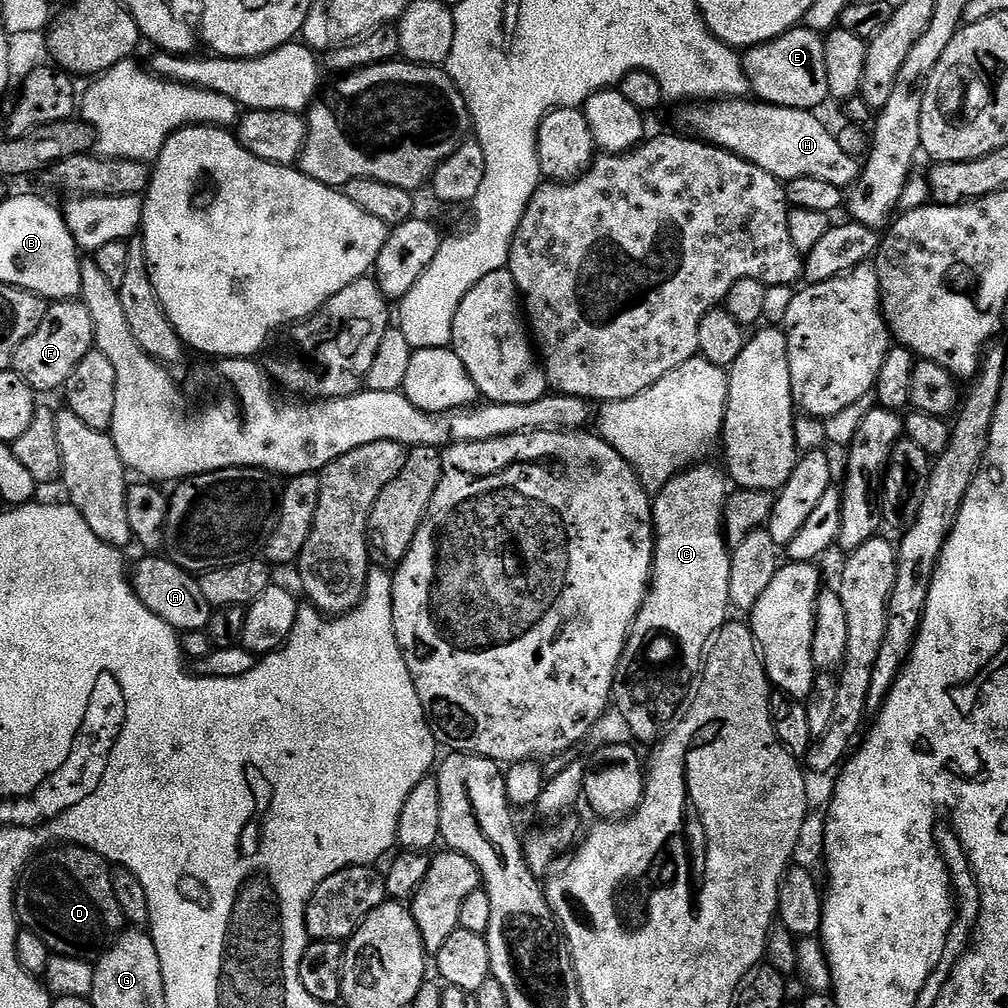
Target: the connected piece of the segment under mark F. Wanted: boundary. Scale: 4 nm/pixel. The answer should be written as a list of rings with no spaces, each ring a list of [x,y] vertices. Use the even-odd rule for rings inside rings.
[[[65,298],[48,304],[38,330],[16,348],[11,371],[19,374],[37,394],[52,392],[55,388],[57,391],[63,389],[70,374],[74,374],[74,366],[78,366],[78,362],[82,362],[84,355],[93,348],[94,322],[90,310],[79,299]]]

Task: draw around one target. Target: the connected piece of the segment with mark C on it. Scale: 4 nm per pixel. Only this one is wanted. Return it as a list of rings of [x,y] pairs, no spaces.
[[[696,462],[691,466],[679,471],[675,476],[670,478],[670,482],[666,482],[666,486],[662,486],[660,492],[655,493],[652,500],[652,531],[654,533],[654,547],[652,549],[652,579],[648,586],[648,594],[644,597],[644,605],[640,607],[640,612],[636,615],[636,620],[632,623],[632,628],[628,631],[628,640],[624,643],[624,649],[620,655],[620,661],[616,667],[616,676],[618,678],[626,678],[626,662],[634,656],[638,656],[638,652],[642,652],[644,648],[644,638],[648,636],[656,636],[656,634],[668,634],[676,640],[676,652],[680,654],[688,654],[688,658],[699,658],[701,661],[705,659],[706,649],[709,647],[710,641],[721,628],[724,627],[726,621],[729,619],[730,601],[728,595],[730,594],[730,562],[732,557],[730,555],[729,545],[725,541],[725,525],[724,525],[724,505],[728,500],[730,493],[730,480],[723,471],[720,472],[712,464],[704,464],[705,462]]]

